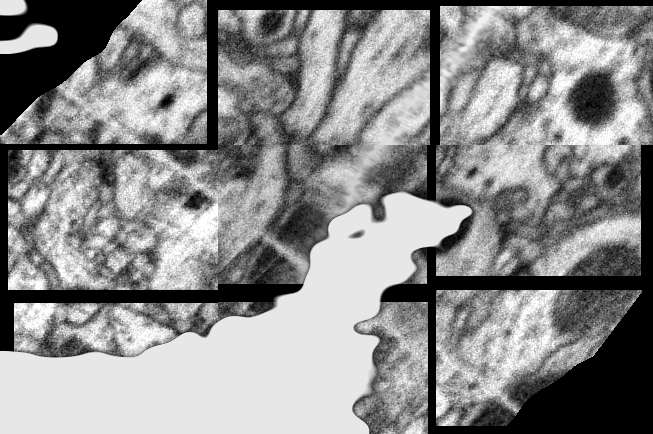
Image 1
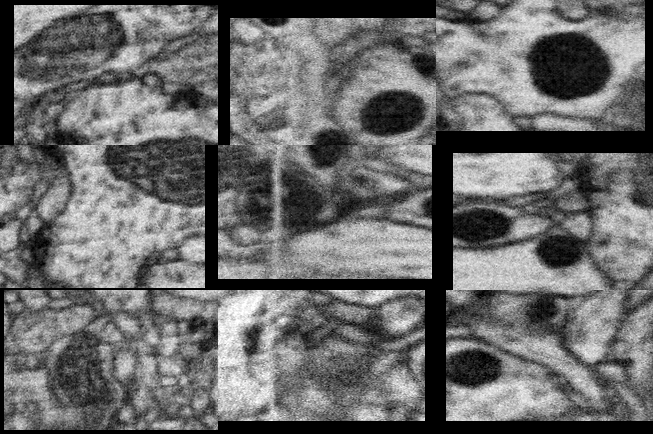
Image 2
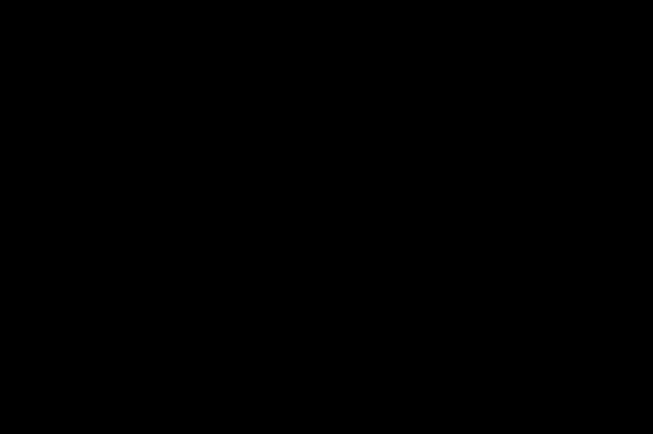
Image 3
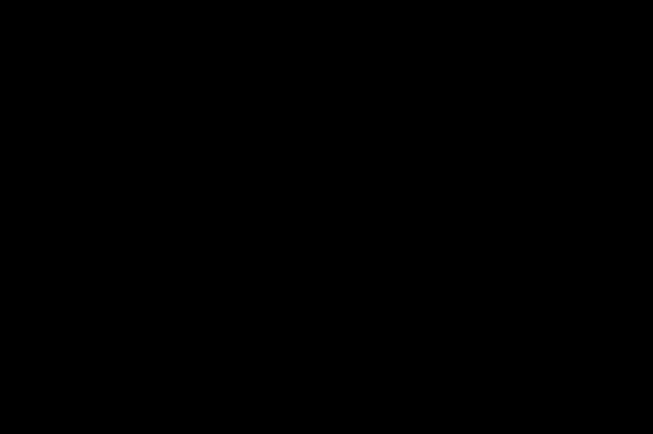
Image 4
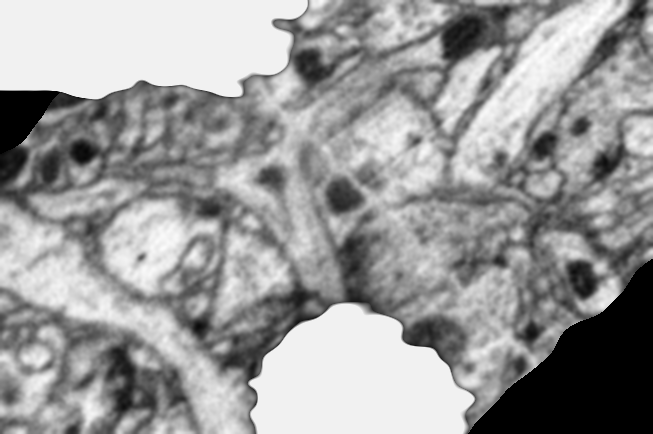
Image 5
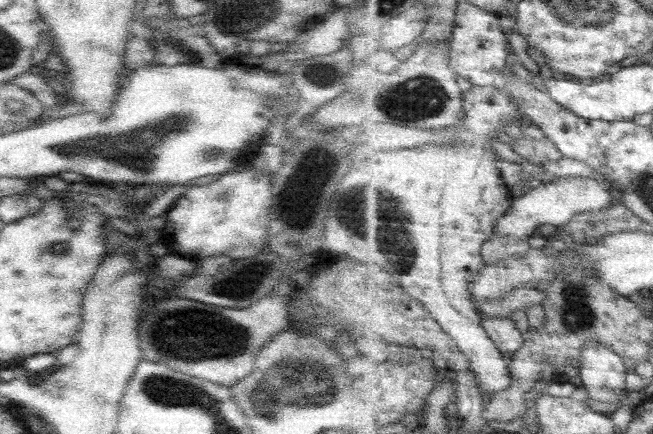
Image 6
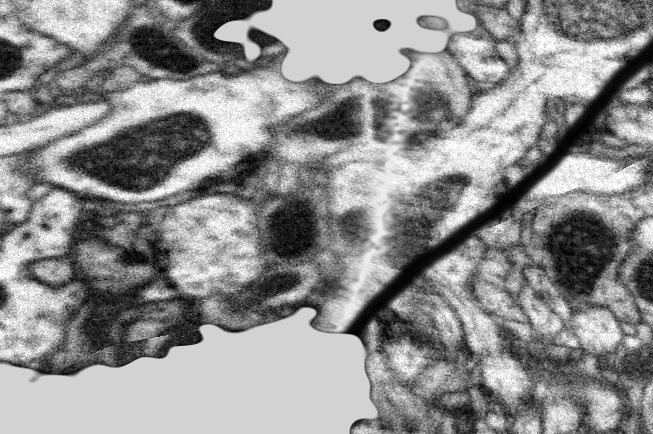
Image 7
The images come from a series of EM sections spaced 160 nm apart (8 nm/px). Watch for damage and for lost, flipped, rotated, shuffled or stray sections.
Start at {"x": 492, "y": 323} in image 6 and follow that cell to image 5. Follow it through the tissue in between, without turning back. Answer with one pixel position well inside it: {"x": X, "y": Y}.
{"x": 543, "y": 186}

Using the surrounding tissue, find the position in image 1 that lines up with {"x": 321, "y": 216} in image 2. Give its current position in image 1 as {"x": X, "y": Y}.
{"x": 307, "y": 212}

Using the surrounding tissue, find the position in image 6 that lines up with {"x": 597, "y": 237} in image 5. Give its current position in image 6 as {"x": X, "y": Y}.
{"x": 503, "y": 423}

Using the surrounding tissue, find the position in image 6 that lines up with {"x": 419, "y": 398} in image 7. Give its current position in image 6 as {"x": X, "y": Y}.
{"x": 415, "y": 418}

